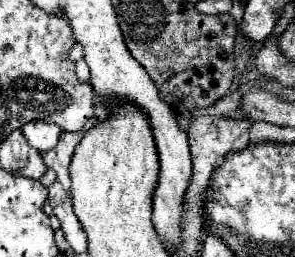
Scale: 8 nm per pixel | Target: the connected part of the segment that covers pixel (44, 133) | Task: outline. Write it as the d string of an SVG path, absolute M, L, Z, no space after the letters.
M32 121L32 123L26 123L22 127L22 133L24 137L28 139L28 143L38 149L40 153L46 153L50 149L56 147L56 143L60 141L60 133L62 129L54 123L44 123L44 121Z

